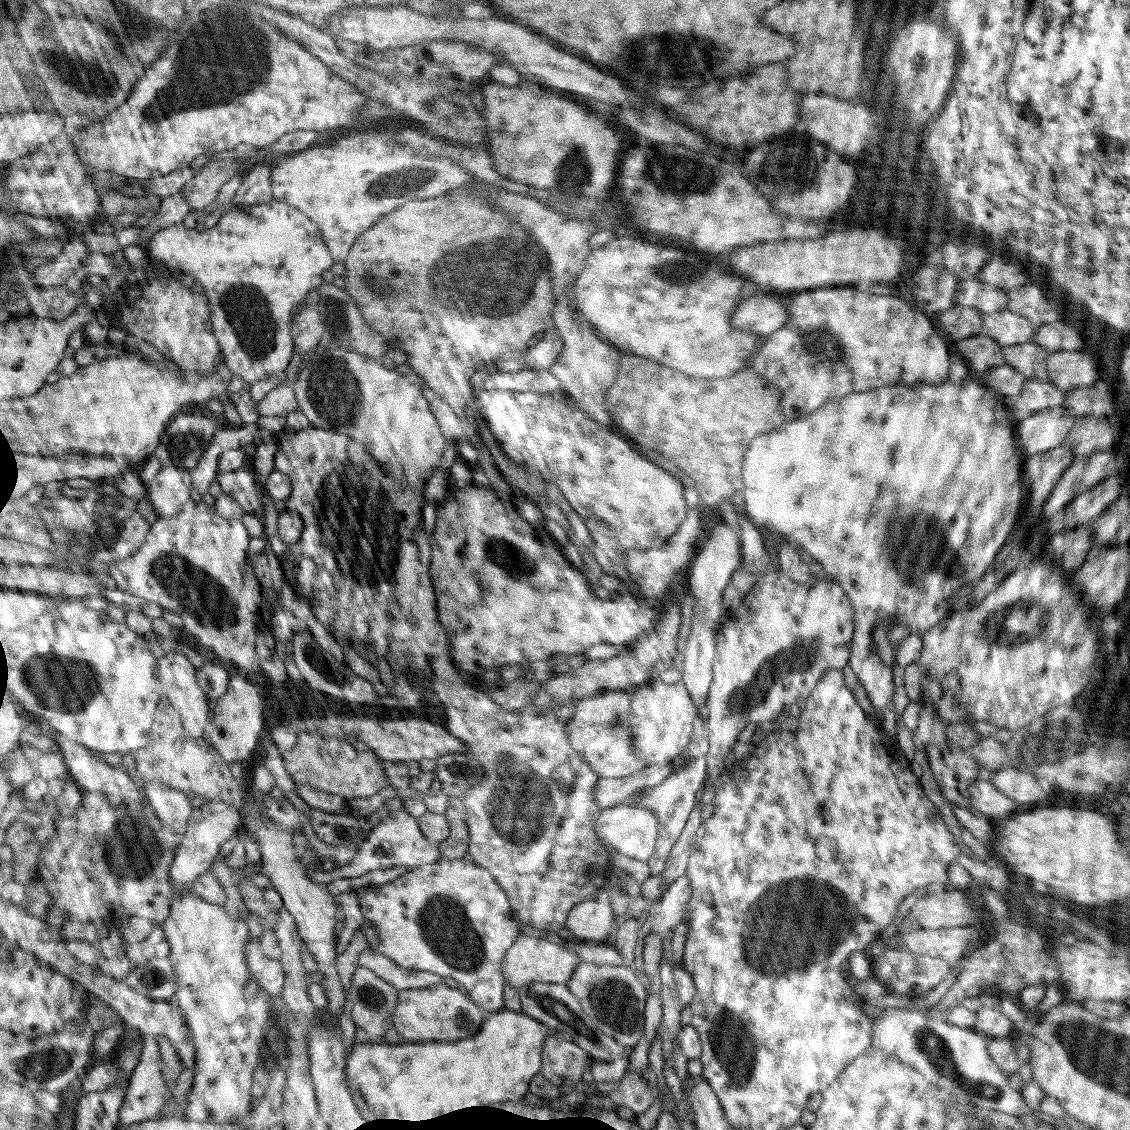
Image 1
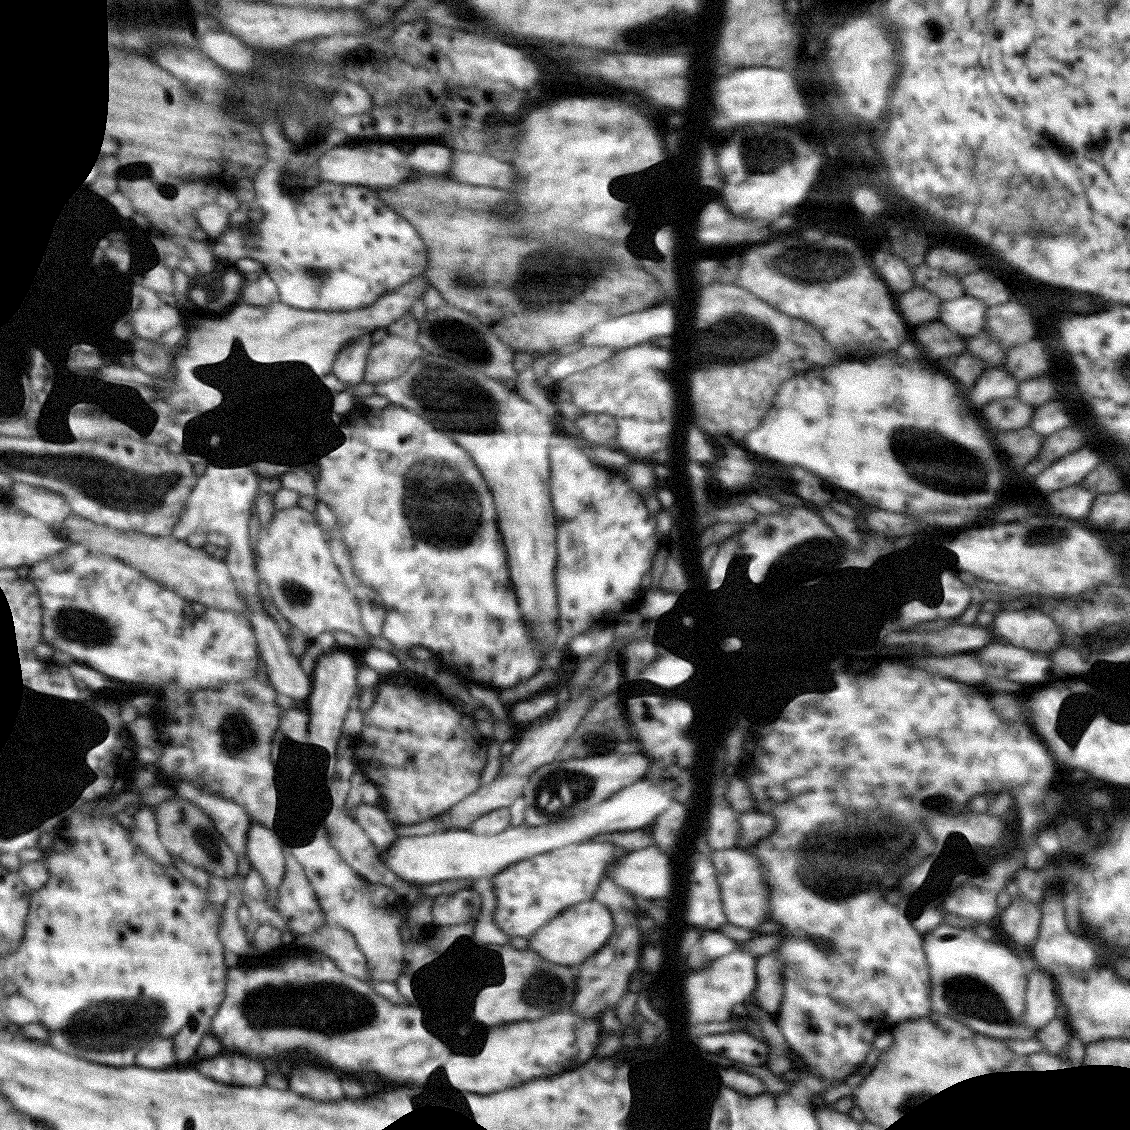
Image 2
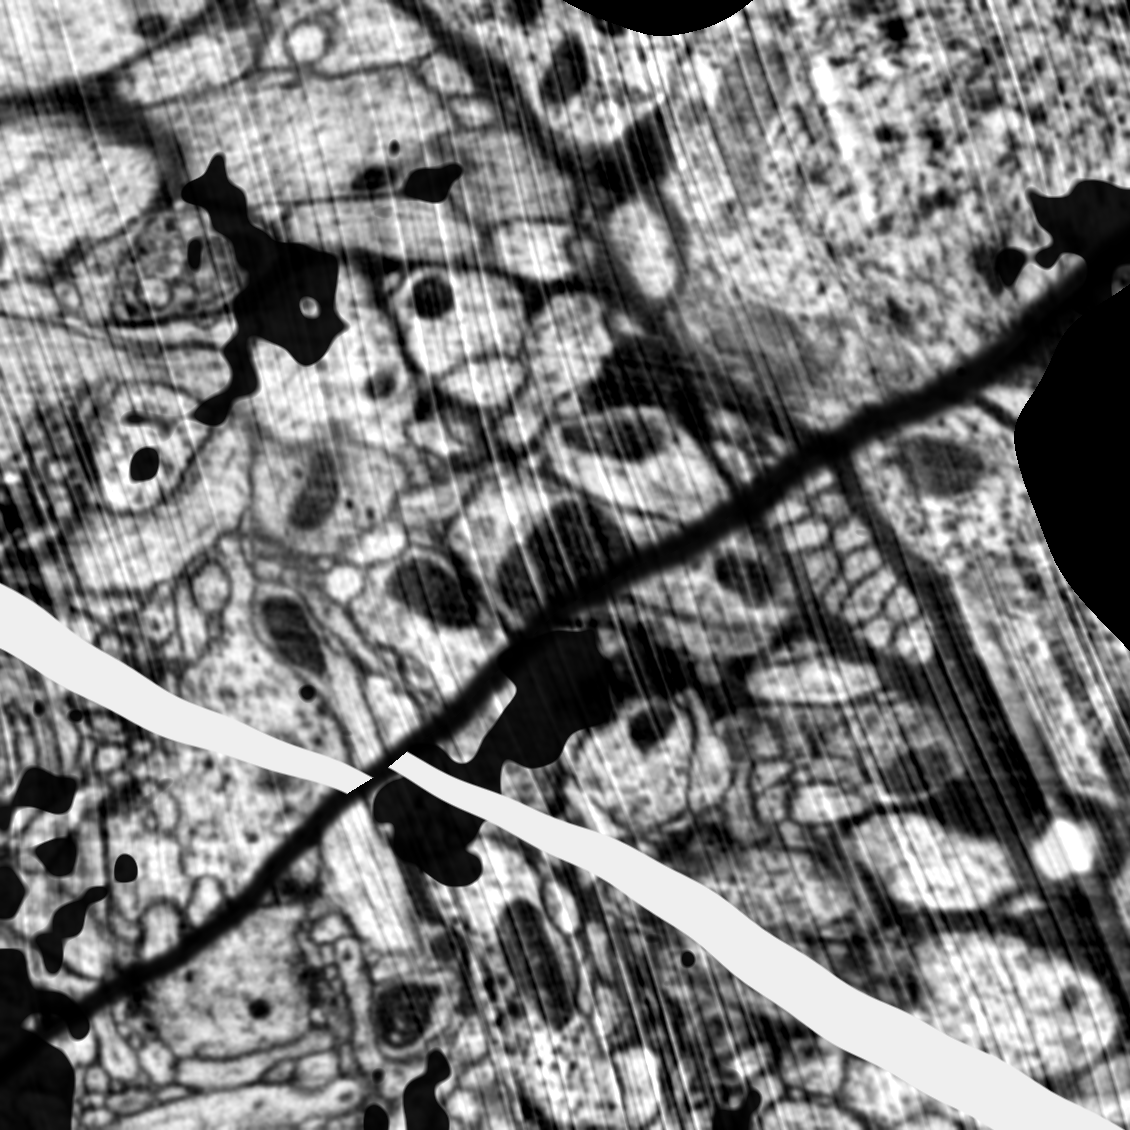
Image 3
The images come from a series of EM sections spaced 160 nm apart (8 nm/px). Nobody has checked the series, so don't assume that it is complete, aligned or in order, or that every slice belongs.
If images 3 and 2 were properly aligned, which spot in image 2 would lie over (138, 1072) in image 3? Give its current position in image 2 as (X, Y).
(347, 810)

